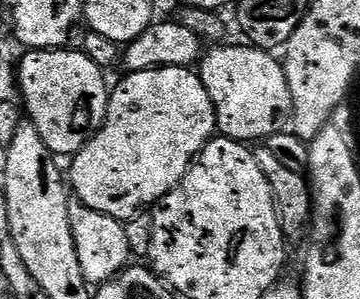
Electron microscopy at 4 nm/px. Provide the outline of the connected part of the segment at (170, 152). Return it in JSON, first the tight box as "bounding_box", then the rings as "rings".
{"bounding_box":[70,66,217,220],"rings":[[[163,66],[157,70],[143,70],[142,72],[128,72],[123,75],[125,78],[120,83],[111,87],[108,96],[108,111],[104,116],[104,122],[97,130],[96,135],[85,144],[77,154],[71,155],[72,162],[72,178],[70,174],[70,190],[74,195],[75,201],[81,202],[86,208],[90,208],[94,212],[102,212],[111,218],[119,218],[127,220],[141,213],[145,208],[155,207],[160,199],[176,187],[176,185],[184,179],[186,172],[191,168],[193,162],[196,161],[201,150],[212,141],[217,133],[216,128],[216,109],[210,100],[210,92],[206,92],[206,88],[202,84],[199,73],[195,69],[186,66]]]}

